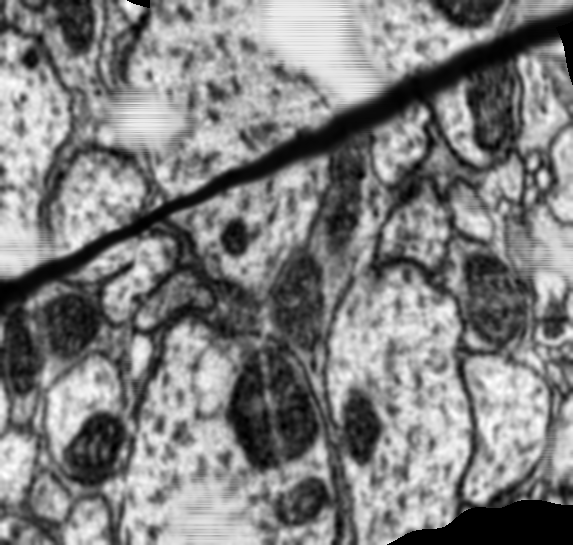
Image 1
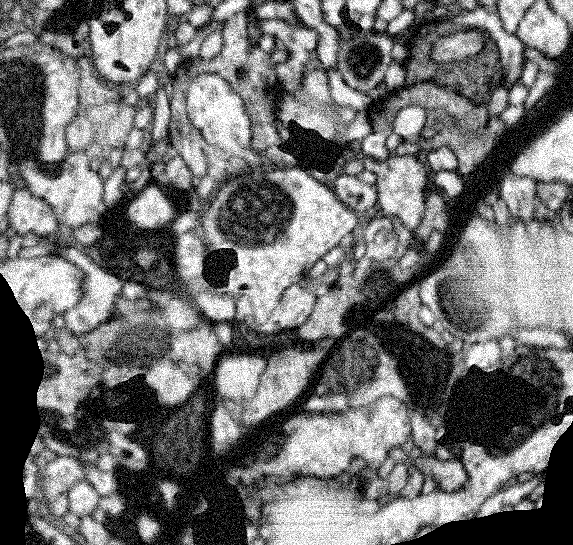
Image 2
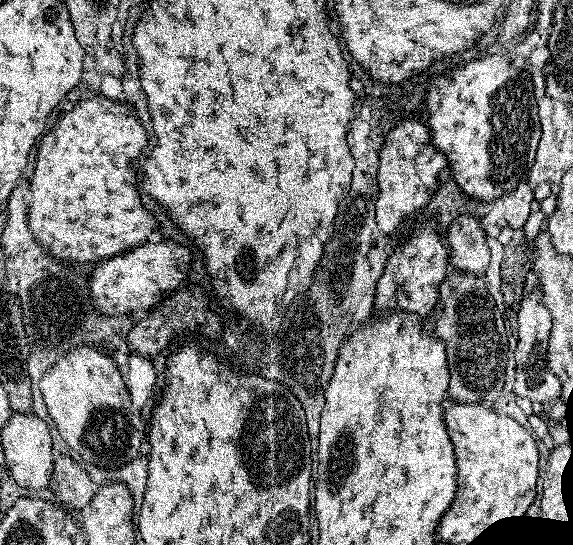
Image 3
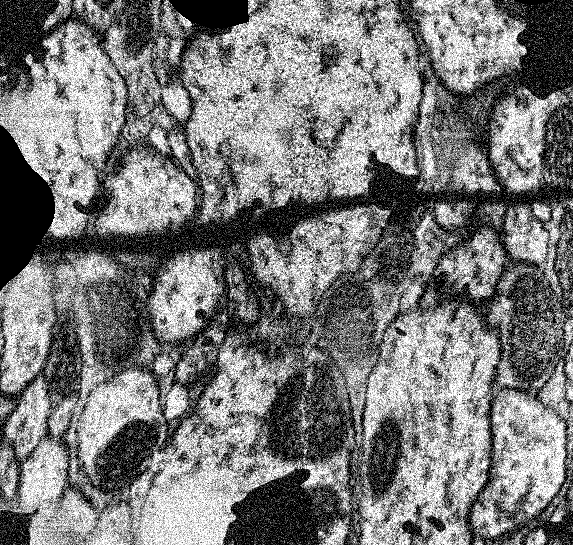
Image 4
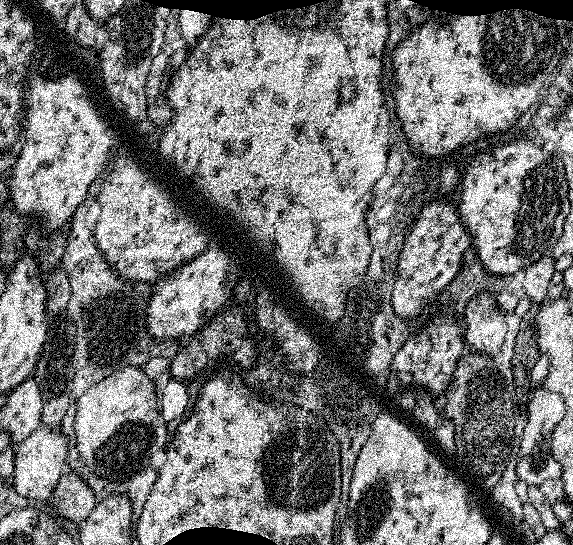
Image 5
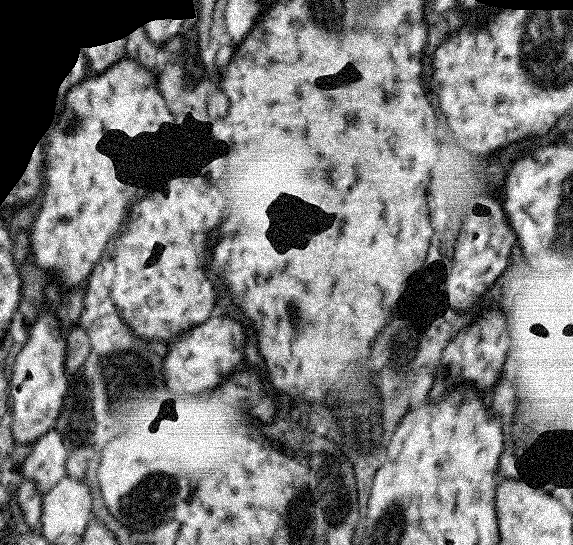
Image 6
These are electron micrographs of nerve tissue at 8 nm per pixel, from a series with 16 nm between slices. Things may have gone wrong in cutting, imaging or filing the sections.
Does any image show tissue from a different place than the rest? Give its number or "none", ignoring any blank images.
2

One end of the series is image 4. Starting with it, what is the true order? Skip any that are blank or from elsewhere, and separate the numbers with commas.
4, 6, 5, 1, 3

